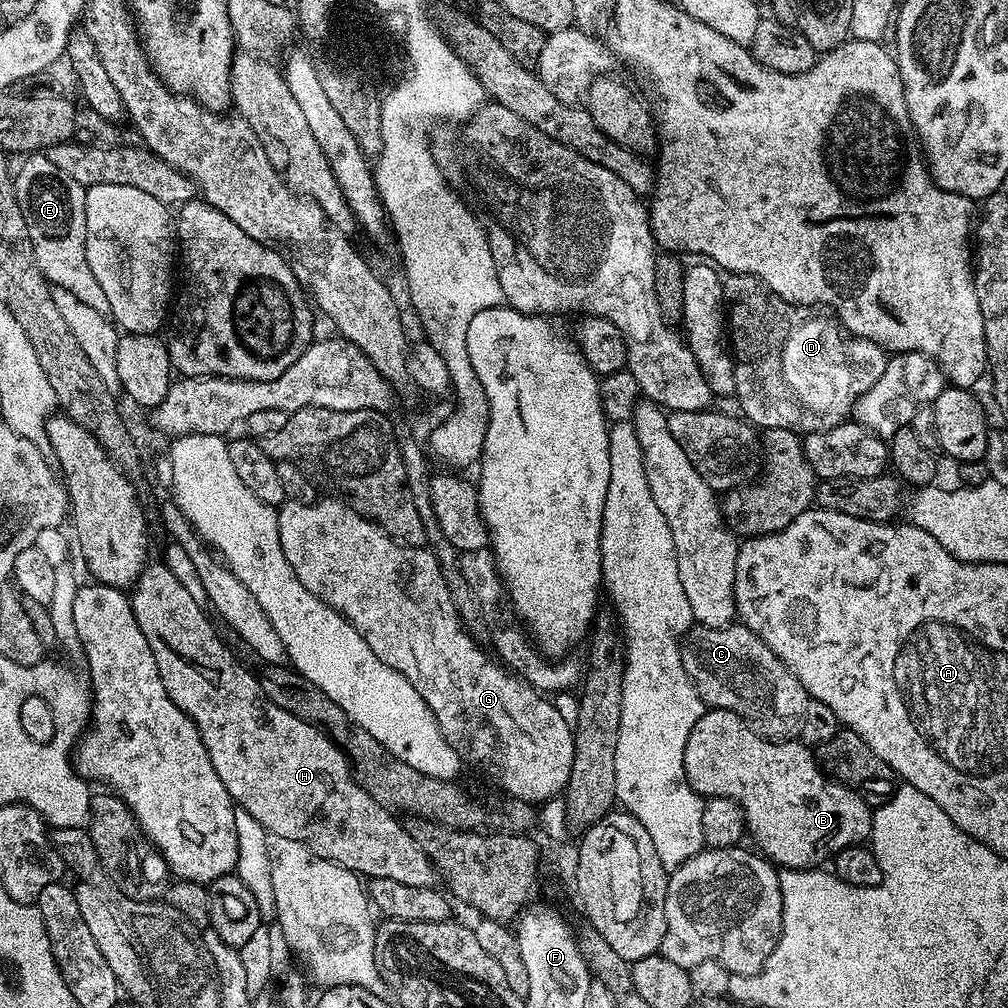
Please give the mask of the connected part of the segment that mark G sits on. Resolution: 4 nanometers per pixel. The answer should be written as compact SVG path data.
M316 498L312 504L285 499L284 503L279 505L278 534L282 542L282 554L286 554L286 562L290 562L294 574L298 574L298 582L302 582L302 586L306 586L306 590L310 590L310 594L314 594L319 600L329 604L335 612L340 612L345 616L354 626L354 630L358 630L358 634L362 634L362 638L374 650L374 654L378 654L378 658L382 658L382 662L393 667L394 670L400 671L413 684L415 690L425 699L426 704L433 711L442 738L460 755L461 761L467 767L469 764L470 767L477 768L482 775L489 776L498 787L505 788L513 796L511 798L513 801L523 802L529 806L551 801L556 798L552 796L558 795L559 792L561 795L567 789L570 770L574 766L573 725L568 724L566 718L562 718L562 714L558 714L555 703L547 695L537 692L527 680L513 674L499 659L493 658L491 655L488 657L480 649L479 642L471 636L473 633L460 619L459 612L451 600L446 578L443 577L434 554L427 547L409 548L407 544L401 544L399 540L393 540L379 524L366 519L351 504L340 498L332 499L336 500Z

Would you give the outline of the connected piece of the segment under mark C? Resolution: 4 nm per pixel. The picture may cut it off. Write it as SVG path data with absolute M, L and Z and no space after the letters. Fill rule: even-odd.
M733 622L725 628L693 627L683 641L680 653L686 674L709 709L721 708L738 714L759 736L773 742L799 737L802 714L806 714L806 702L810 699L808 692L795 674L778 659L774 650L770 650L770 646L766 646L766 642L762 642L762 638L758 638L758 634L744 624Z

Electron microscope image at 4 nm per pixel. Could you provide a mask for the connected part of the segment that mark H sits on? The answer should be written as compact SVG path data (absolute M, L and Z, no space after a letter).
M152 562L145 567L144 573L139 576L131 589L130 599L134 610L134 618L138 622L142 634L146 634L146 642L150 642L150 650L154 654L154 662L158 666L162 686L166 686L166 694L170 694L174 706L178 706L178 710L182 710L194 722L194 726L210 754L210 762L214 762L214 770L218 770L218 778L222 778L222 786L226 786L226 790L239 807L245 808L250 814L254 814L254 818L258 818L261 826L271 835L290 838L294 842L302 842L302 846L310 849L315 856L321 856L330 862L341 864L346 870L355 872L361 878L390 878L394 882L402 882L402 886L437 887L438 873L436 867L432 864L431 858L418 846L418 842L414 842L411 831L407 827L403 828L396 821L399 819L389 809L383 808L378 802L374 802L374 798L370 798L370 794L366 794L366 790L362 790L362 786L358 786L358 782L352 777L352 765L349 764L348 757L337 748L327 734L318 731L314 726L310 726L310 722L302 722L302 718L282 710L282 706L270 702L270 698L262 690L257 673L255 671L251 672L246 665L239 664L236 661L235 654L224 645L223 638L216 633L215 626L208 621L209 613L205 606L194 602L192 595L189 595L189 591L182 586L182 583L178 582L164 562L158 562L158 564Z

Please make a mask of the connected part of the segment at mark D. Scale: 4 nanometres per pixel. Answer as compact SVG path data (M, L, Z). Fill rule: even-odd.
M728 274L723 281L726 328L736 361L734 400L740 403L739 411L745 417L784 416L792 422L796 416L792 407L797 404L804 420L813 416L824 426L845 423L856 399L882 378L889 353L849 334L831 315L815 316L811 307L786 302L756 276Z

